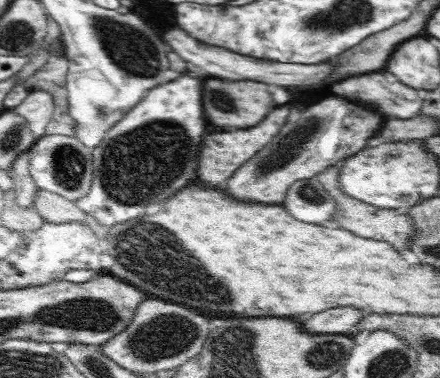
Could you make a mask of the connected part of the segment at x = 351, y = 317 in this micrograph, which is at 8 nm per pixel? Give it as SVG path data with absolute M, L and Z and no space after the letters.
M342 306L334 310L324 310L318 314L312 314L306 318L306 326L314 330L314 334L348 334L354 330L364 316L364 310L358 310L354 306Z

